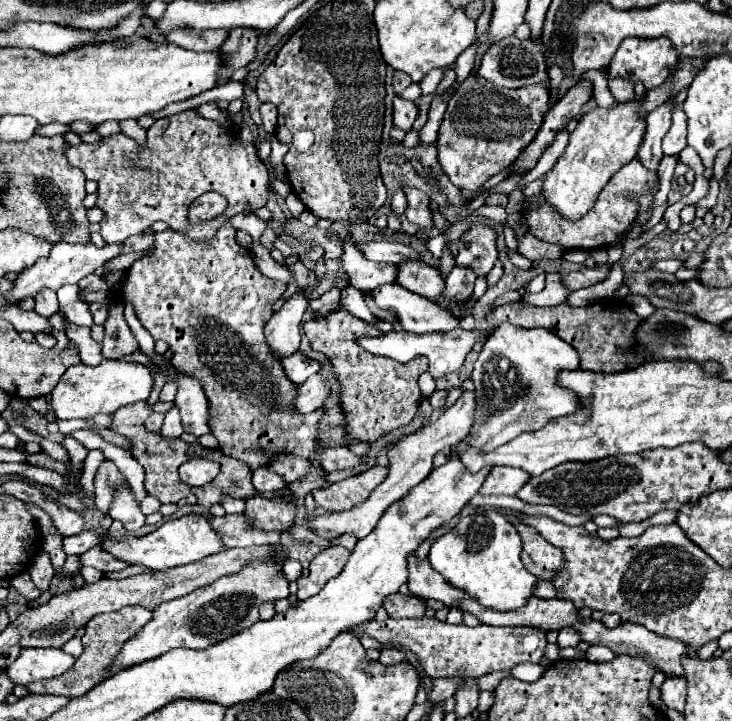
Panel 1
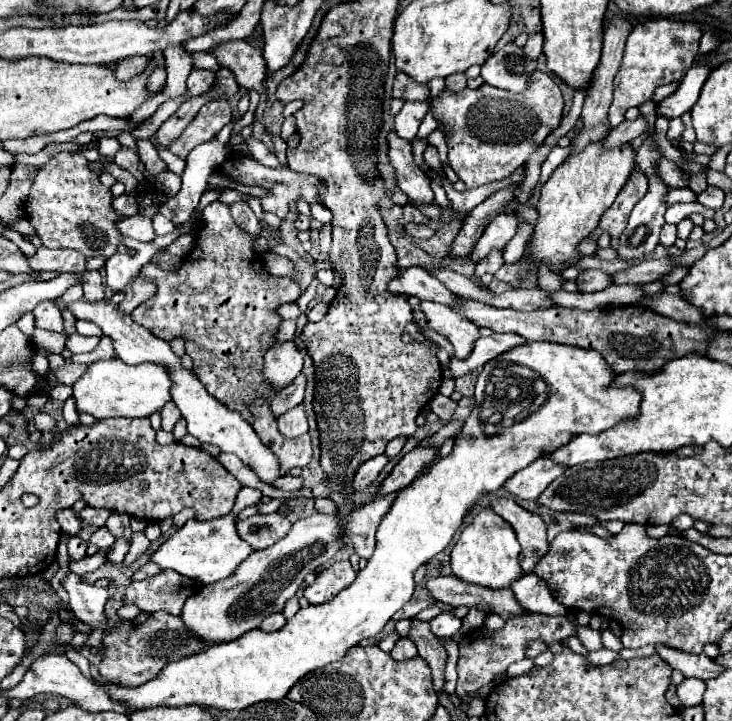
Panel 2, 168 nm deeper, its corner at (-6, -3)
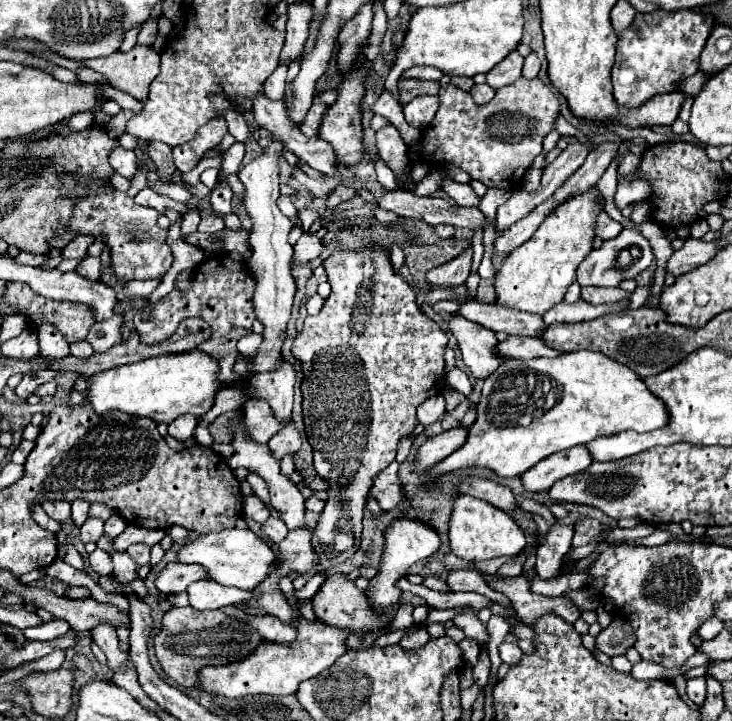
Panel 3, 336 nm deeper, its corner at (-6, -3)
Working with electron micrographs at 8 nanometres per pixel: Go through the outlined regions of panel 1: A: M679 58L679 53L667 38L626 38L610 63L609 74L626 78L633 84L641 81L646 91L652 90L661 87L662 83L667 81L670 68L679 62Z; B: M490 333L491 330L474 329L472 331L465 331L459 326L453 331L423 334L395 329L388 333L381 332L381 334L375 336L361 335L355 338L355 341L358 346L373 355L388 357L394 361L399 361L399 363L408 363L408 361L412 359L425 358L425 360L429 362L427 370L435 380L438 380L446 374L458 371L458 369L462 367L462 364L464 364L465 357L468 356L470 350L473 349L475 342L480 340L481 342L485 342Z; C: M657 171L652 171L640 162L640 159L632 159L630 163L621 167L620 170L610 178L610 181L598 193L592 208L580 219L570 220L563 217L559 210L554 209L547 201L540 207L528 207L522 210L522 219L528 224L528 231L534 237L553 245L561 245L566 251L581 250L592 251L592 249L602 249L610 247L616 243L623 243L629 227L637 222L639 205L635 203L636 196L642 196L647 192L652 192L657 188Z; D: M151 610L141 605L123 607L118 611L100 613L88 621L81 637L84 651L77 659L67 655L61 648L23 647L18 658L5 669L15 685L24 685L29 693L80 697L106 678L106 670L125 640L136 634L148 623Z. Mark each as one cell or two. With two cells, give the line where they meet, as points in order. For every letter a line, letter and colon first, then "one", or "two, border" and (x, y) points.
A: one
B: one
C: one
D: two, border (76, 659), (61, 674), (52, 678), (34, 680), (25, 686)

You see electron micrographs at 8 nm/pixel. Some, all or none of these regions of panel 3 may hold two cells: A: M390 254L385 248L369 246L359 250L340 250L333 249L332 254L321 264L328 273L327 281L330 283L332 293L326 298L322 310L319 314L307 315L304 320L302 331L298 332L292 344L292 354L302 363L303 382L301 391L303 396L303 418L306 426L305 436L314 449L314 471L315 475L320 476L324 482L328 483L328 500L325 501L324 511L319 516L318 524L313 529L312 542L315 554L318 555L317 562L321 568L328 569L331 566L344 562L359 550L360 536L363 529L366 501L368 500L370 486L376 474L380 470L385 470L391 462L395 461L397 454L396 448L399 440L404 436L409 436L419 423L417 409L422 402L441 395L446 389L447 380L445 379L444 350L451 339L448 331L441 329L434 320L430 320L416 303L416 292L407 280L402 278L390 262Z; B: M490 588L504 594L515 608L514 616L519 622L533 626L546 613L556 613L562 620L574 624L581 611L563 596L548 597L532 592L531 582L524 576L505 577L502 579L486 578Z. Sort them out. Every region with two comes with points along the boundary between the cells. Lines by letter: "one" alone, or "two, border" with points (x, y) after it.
A: one
B: one

